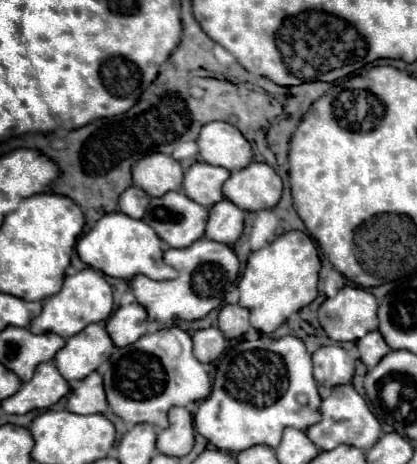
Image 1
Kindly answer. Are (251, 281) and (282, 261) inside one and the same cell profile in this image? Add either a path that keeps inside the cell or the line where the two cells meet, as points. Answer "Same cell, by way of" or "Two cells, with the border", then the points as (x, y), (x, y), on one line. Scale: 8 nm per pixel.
Same cell, by way of (266, 269)

